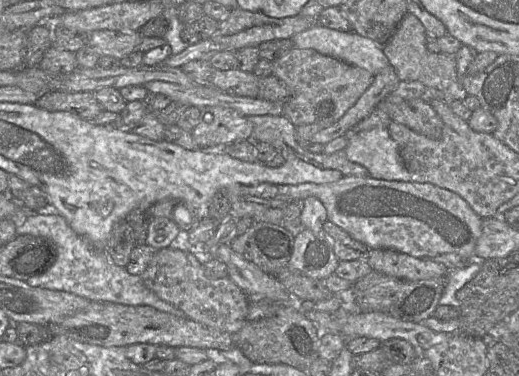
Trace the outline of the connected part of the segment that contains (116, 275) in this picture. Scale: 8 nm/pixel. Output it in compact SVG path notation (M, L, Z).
M53 211L28 213L23 221L18 222L16 235L34 235L50 240L56 247L57 259L44 274L30 278L26 283L31 287L59 290L72 293L95 302L112 302L138 306L149 303L158 308L171 311L179 317L186 317L184 312L159 298L147 288L140 275L132 275L125 267L116 265L106 250L94 248L84 237L78 235L59 214Z

